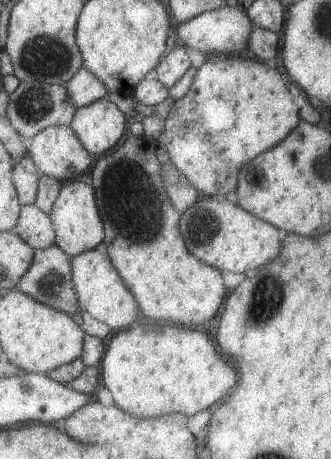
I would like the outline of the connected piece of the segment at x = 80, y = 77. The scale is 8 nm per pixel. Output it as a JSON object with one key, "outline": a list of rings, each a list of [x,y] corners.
{"outline":[[[83,67],[67,84],[68,95],[77,109],[107,97],[106,86],[93,71]]]}

